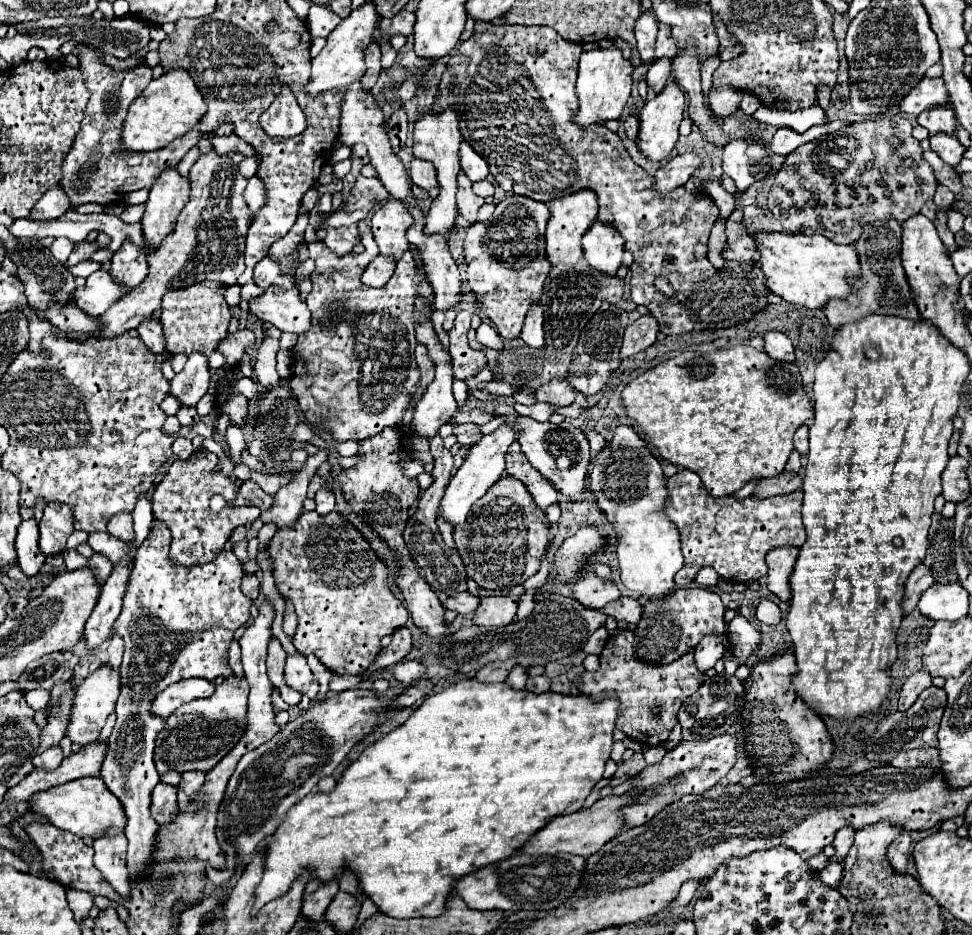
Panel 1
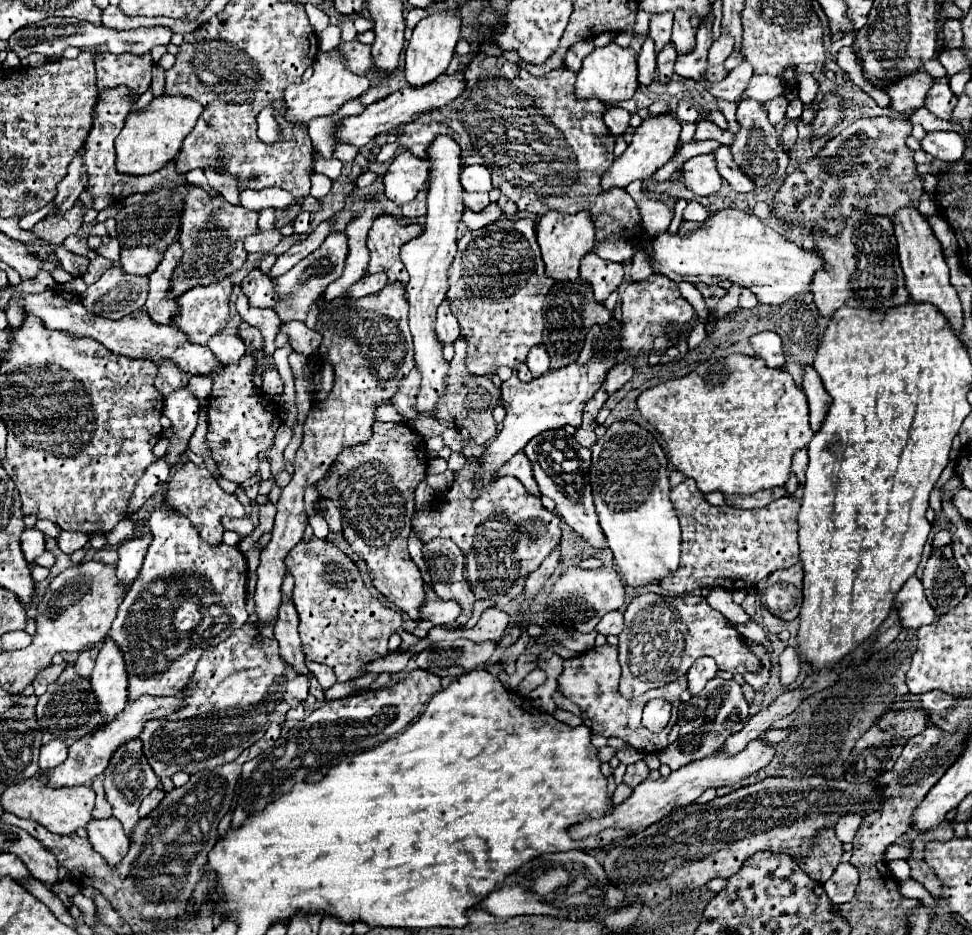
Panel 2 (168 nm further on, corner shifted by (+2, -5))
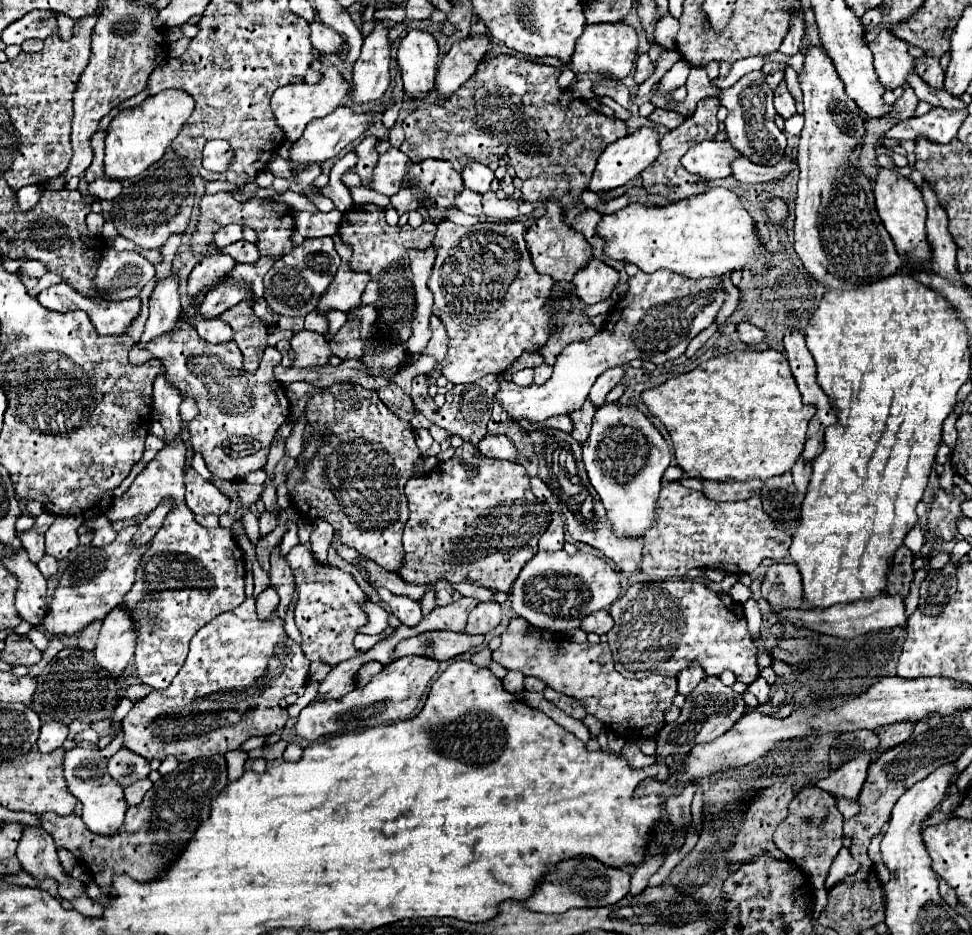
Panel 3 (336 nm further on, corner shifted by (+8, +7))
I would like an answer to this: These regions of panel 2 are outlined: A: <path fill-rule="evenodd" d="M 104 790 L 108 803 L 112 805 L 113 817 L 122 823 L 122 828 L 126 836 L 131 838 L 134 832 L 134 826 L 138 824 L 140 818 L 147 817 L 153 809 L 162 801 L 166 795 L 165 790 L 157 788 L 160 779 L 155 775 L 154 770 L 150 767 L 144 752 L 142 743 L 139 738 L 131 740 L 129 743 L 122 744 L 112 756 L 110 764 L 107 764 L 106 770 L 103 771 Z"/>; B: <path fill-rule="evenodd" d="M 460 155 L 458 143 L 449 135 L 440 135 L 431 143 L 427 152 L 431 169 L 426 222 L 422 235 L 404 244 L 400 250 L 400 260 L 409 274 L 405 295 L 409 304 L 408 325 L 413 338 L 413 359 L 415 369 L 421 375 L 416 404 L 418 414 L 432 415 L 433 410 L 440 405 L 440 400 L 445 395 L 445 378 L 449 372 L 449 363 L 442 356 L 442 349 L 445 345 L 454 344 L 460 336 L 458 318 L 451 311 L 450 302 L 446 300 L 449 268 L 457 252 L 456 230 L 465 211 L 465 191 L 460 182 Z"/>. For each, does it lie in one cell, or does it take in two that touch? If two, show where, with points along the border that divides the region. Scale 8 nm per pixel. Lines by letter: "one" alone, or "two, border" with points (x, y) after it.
A: two, border (157, 788), (154, 788), (140, 802), (137, 811), (140, 817)
B: two, border (445, 300), (436, 309), (434, 323), (437, 339), (443, 345)

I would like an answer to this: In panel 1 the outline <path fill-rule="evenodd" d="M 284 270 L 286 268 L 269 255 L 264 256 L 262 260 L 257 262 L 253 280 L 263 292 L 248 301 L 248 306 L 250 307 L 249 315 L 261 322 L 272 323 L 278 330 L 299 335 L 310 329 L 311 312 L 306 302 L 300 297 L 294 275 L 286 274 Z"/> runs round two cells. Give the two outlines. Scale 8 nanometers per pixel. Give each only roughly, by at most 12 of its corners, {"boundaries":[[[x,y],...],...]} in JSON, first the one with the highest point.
{"boundaries":[[[267,255],[257,262],[253,280],[262,290],[295,288],[286,268]],[[270,285],[248,301],[249,315],[302,334],[311,312],[296,287]]]}

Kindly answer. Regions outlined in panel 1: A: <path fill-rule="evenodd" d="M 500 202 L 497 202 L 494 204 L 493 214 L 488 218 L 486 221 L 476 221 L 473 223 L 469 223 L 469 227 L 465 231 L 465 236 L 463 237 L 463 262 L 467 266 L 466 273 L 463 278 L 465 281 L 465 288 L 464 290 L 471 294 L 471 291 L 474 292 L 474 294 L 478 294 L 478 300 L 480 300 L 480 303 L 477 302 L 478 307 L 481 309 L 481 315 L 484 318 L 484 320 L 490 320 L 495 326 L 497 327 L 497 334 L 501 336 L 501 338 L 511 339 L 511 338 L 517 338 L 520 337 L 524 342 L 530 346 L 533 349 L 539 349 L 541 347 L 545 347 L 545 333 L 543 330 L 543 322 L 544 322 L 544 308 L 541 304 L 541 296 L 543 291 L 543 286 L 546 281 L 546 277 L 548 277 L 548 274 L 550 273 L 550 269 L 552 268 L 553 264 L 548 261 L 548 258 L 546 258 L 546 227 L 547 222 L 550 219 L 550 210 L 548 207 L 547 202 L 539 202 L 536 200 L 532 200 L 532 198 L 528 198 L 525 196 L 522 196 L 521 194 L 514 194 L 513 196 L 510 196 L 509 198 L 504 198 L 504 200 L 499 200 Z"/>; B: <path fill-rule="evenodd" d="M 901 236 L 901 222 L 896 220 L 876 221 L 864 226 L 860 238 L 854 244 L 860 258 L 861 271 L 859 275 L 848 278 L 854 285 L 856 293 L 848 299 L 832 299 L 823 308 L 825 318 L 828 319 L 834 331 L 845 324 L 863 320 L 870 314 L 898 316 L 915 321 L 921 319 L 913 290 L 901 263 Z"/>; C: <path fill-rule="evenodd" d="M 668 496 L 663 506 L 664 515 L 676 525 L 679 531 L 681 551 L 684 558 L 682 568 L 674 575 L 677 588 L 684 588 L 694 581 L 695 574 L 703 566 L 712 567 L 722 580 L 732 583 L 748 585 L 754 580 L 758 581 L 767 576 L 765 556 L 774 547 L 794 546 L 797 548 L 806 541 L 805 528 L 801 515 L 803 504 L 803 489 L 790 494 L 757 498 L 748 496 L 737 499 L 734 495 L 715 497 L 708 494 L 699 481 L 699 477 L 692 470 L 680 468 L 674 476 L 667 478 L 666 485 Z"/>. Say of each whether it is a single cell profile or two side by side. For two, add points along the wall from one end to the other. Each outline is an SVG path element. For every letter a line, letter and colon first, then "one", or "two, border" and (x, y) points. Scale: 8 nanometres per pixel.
A: two, border (539, 300), (534, 301), (527, 308), (522, 328), (518, 334), (519, 336)
B: one
C: one

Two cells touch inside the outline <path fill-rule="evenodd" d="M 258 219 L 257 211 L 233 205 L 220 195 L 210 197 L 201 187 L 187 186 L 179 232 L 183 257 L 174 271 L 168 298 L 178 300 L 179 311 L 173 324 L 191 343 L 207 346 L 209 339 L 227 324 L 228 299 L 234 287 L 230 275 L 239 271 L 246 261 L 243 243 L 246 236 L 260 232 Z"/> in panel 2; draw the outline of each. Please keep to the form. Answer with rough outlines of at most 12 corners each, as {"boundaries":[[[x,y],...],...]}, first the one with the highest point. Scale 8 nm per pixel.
{"boundaries":[[[187,186],[168,298],[246,261],[257,211]],[[234,281],[197,285],[178,297],[173,324],[207,346],[229,319]]]}

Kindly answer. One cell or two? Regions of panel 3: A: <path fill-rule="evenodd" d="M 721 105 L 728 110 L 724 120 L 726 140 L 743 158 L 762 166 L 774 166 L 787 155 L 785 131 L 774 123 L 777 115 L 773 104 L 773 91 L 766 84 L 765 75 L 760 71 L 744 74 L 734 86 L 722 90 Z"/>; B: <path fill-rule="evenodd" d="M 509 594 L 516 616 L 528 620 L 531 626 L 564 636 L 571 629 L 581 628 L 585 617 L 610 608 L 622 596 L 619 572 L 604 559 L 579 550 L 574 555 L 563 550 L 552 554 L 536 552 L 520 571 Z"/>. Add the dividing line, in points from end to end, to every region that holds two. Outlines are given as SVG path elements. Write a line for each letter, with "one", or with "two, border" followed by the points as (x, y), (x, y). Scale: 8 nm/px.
A: one
B: one

